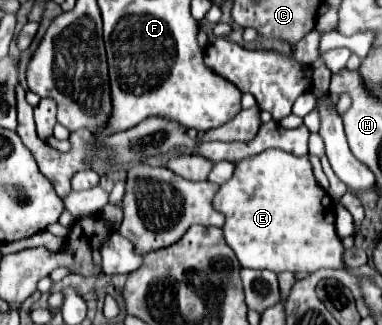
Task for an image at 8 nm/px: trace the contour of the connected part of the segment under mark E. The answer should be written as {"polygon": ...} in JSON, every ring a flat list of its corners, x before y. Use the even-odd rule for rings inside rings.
{"polygon":[[265,150,257,156,235,164,235,174,227,180,213,198,213,208,225,214,225,242,237,254,243,268,311,274,321,268,347,270,343,262,343,244,335,232,335,208,331,196,319,186,313,176,309,156,293,156,283,150]]}

